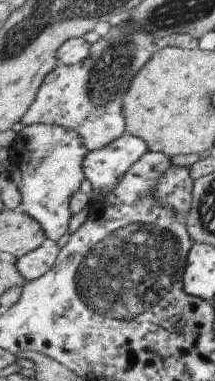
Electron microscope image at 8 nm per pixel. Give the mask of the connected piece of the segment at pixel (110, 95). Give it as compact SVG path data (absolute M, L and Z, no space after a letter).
M128 18L116 19L106 35L90 48L90 55L81 63L59 64L47 75L39 89L35 102L20 120L23 126L50 124L75 129L91 151L103 148L126 133L124 96L135 75L151 60L157 51L165 47L196 49L199 40L192 34L172 34L168 37L152 37L134 26Z

